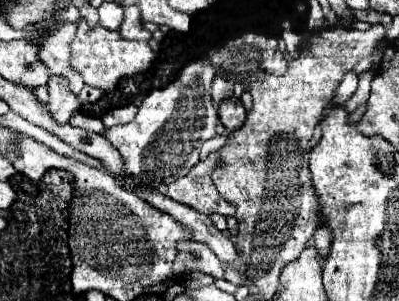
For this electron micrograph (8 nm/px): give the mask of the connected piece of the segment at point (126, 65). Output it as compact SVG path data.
M85 19L79 21L77 35L71 43L71 67L77 73L81 73L87 85L97 87L101 91L113 91L119 79L147 71L153 61L155 61L155 53L151 51L147 41L129 41L123 39L119 31L107 31L99 25L89 29Z

